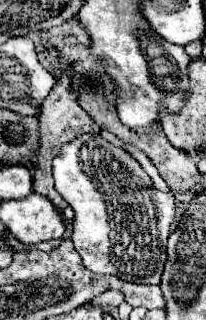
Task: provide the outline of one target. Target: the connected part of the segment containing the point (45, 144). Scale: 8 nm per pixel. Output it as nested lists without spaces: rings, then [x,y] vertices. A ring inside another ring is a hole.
[[[64,70],[56,78],[56,84],[54,84],[52,92],[44,98],[42,116],[40,116],[40,152],[32,160],[32,166],[34,166],[34,192],[50,198],[54,202],[54,206],[58,208],[58,212],[62,212],[68,206],[68,202],[64,202],[64,198],[54,190],[54,182],[52,182],[52,160],[54,160],[54,156],[58,154],[58,150],[64,142],[70,142],[78,134],[82,134],[82,132],[98,134],[100,132],[100,126],[80,106],[78,94],[72,90],[72,84],[74,84],[74,70]]]

